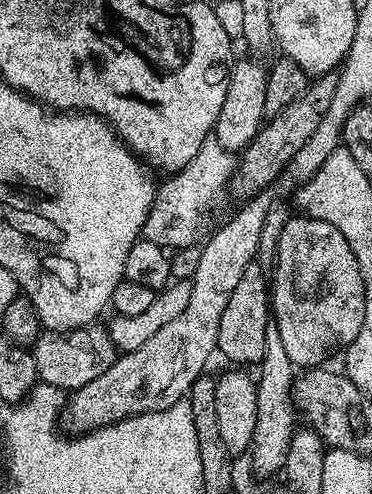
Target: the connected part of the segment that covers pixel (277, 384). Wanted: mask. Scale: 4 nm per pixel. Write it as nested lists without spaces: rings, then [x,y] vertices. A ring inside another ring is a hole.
[[[274,324],[268,325],[265,332],[265,356],[258,363],[257,370],[257,428],[253,432],[249,459],[251,458],[251,466],[257,473],[278,475],[287,459],[291,435],[297,429],[297,411],[291,401],[291,387],[295,384],[297,370],[285,353],[285,347],[281,344],[281,332],[277,332]]]

